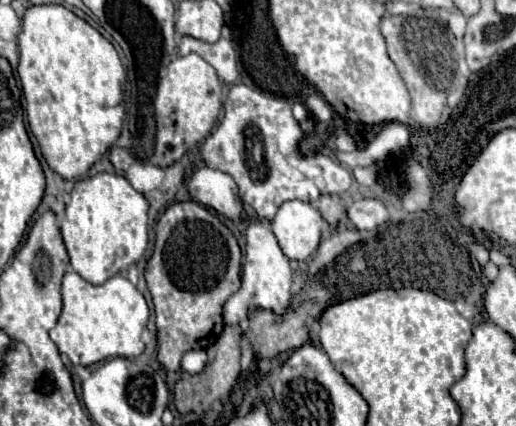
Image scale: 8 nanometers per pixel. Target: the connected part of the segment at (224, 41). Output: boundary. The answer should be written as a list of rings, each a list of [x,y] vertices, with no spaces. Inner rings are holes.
[[[223,27],[221,39],[217,43],[205,43],[189,35],[179,37],[179,53],[197,53],[201,55],[207,63],[211,63],[217,71],[217,77],[221,83],[235,83],[237,79],[237,55],[233,49],[231,41],[231,31],[229,27]]]

